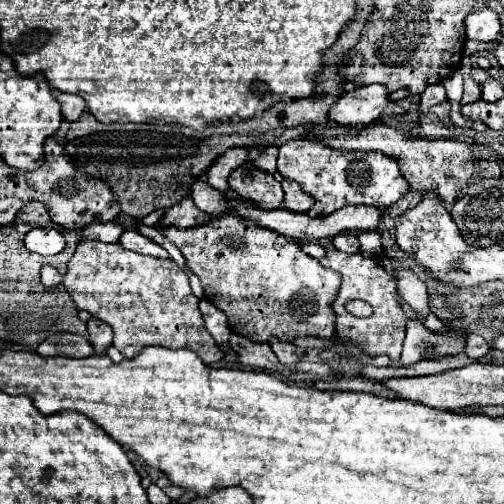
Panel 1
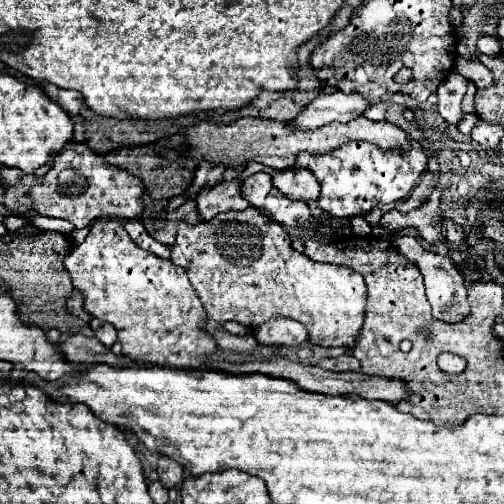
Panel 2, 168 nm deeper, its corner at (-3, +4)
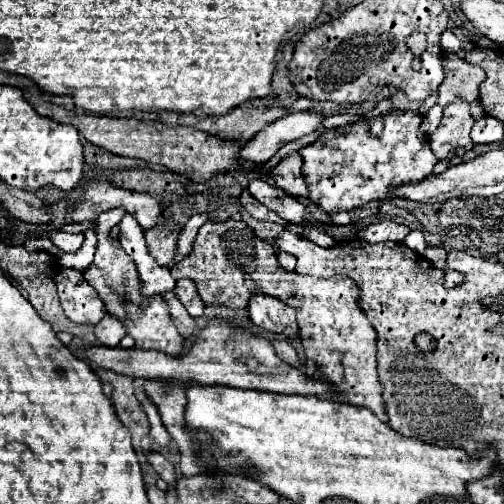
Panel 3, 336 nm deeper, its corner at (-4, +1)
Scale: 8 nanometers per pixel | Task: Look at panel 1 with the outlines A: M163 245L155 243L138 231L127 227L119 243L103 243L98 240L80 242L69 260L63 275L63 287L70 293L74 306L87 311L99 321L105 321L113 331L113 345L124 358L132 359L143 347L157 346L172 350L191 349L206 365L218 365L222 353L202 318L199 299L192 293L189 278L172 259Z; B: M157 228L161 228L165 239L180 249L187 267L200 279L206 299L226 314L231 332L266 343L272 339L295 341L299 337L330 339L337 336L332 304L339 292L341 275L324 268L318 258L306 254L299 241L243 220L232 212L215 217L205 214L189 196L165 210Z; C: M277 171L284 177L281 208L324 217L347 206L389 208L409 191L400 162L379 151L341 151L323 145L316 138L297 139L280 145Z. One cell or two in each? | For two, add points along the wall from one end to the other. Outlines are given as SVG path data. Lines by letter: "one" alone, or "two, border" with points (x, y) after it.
A: two, border (117, 243), (124, 248), (136, 252), (159, 258), (167, 258)
B: two, border (214, 217), (202, 224), (187, 228), (177, 228), (172, 225), (161, 228)
C: two, border (284, 179), (294, 180), (314, 200), (307, 212)

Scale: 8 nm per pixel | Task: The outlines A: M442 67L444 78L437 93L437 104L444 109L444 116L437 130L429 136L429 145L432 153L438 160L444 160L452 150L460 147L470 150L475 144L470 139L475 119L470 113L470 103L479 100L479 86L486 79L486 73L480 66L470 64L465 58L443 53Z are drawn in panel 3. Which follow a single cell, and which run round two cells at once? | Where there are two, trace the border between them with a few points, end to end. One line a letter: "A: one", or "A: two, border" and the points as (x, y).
A: two, border (469, 103), (459, 96), (442, 106)

